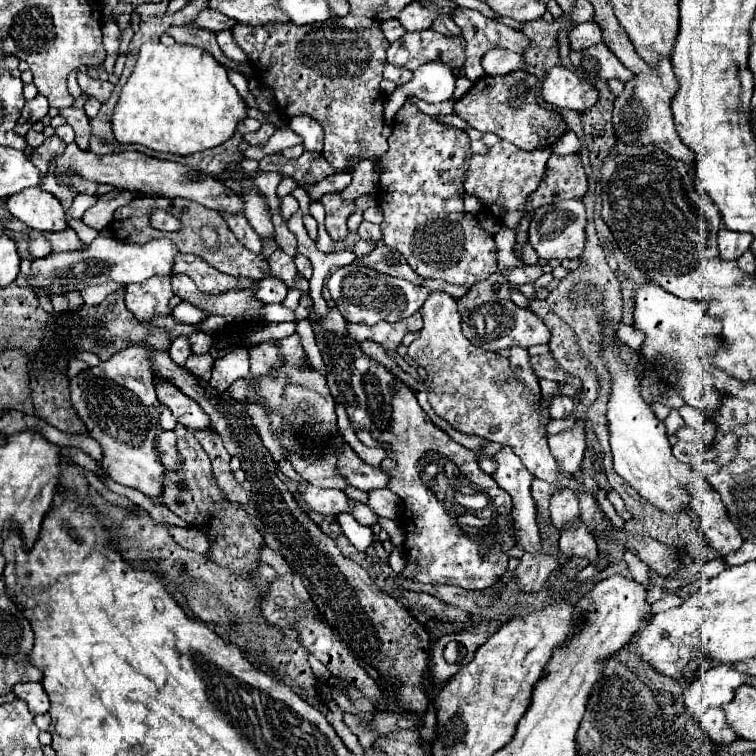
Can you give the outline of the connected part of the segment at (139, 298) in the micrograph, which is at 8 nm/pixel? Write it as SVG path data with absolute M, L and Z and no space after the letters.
M151 276L147 282L127 286L127 308L139 320L151 320L155 312L171 314L169 300L173 298L171 282L163 276Z

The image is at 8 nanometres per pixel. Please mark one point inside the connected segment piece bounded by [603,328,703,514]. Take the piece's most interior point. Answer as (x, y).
(641, 454)

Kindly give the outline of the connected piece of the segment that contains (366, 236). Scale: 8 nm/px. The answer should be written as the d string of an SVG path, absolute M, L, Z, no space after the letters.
M361 222L359 226L359 236L363 240L373 240L373 242L381 242L381 228L377 224L371 224L371 222Z

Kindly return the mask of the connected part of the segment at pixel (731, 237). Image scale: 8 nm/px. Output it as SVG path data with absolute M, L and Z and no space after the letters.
M727 228L719 230L719 258L721 260L737 260L739 256L743 256L751 244L749 234L735 234Z

